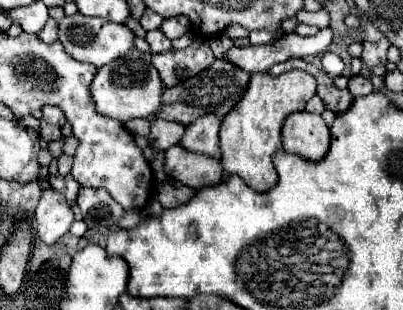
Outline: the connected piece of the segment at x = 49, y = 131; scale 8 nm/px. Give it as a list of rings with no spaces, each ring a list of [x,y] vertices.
[[[42,122],[40,136],[42,136],[46,142],[54,142],[54,140],[60,140],[60,138],[62,138],[62,132],[60,132],[60,126],[54,126],[54,124],[46,124],[46,122]]]

